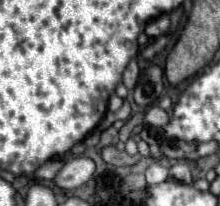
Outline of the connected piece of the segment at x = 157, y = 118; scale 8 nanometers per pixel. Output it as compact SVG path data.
M157 105L147 107L147 111L145 111L145 115L143 115L145 125L147 125L147 127L153 127L153 129L163 127L163 125L167 123L167 119L169 119L169 115L167 115L161 107L157 107Z

